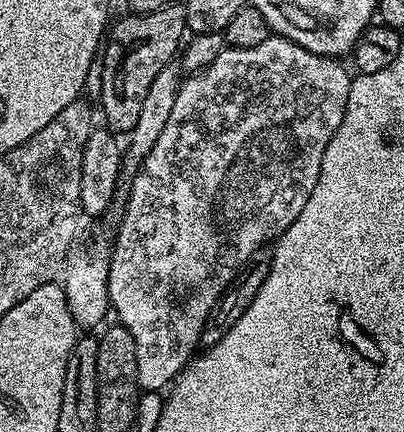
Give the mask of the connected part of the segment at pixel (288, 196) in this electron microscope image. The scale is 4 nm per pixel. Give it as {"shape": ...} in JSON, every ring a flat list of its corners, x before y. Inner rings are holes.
{"shape":[[271,34,270,38,260,41,260,45,252,45,252,49,227,46,211,64,202,70,195,70,189,76,191,79,187,83,185,80,179,86,176,105,172,105,172,114,168,117,168,125,164,125,164,133,156,137,156,145,152,145,141,169,129,184,130,200,126,203,118,236,112,239,108,269,110,305,113,314,118,314,117,322,127,327,132,333,132,341,136,341,136,373,139,388,143,392,158,391,161,387,166,389,173,384,195,354,208,317,216,310,218,300,226,294,242,266,250,260,252,253,285,233,288,225,292,225,292,221,300,217,300,209,304,209,308,197,312,197,312,189,316,189,316,181,320,177,320,161,324,157,324,149,328,149,332,133,340,129,340,121,344,121,344,109,348,105,352,75,338,63,341,62,337,58,308,53,308,49,282,38,281,35]]}

